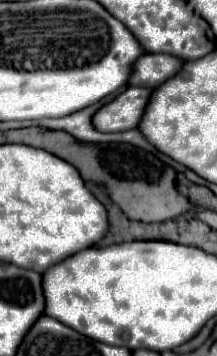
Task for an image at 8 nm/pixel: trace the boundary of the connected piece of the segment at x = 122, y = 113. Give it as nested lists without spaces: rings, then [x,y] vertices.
[[[128,87],[94,115],[94,125],[98,127],[98,131],[106,131],[106,133],[136,129],[142,121],[150,95],[152,89]]]

